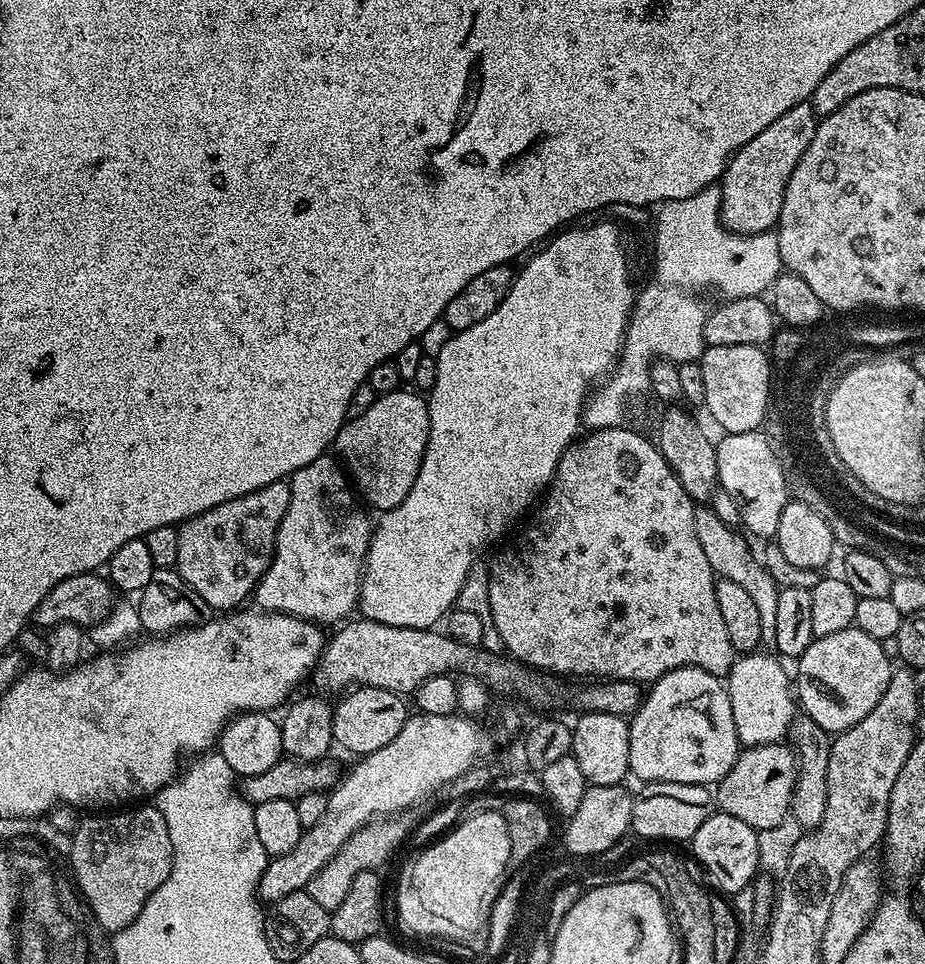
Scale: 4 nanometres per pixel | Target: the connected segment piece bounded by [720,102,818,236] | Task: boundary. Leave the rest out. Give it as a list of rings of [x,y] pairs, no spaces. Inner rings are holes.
[[[811,103],[799,104],[786,110],[782,118],[774,118],[774,122],[770,122],[762,134],[750,138],[746,146],[732,155],[720,184],[720,219],[731,232],[749,236],[773,231],[779,224],[782,198],[786,194],[790,174],[794,174],[798,158],[806,154],[806,146],[810,146],[810,138],[814,138],[817,123],[818,117]]]

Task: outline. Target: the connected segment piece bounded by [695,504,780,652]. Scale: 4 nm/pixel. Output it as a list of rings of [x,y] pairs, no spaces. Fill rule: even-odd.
[[[699,505],[695,510],[695,529],[698,535],[698,542],[705,551],[706,560],[712,571],[721,579],[736,582],[738,586],[745,587],[746,594],[749,594],[754,603],[757,604],[758,614],[761,615],[762,638],[761,647],[768,652],[774,652],[777,648],[775,641],[775,612],[778,607],[777,585],[769,572],[761,566],[750,552],[749,546],[743,535],[737,536],[736,530],[729,524],[722,522],[710,506]]]

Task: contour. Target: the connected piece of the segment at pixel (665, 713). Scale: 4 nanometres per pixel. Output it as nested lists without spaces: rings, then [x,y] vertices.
[[[679,668],[670,670],[649,688],[628,725],[629,773],[644,784],[719,784],[742,751],[725,681],[701,668]]]

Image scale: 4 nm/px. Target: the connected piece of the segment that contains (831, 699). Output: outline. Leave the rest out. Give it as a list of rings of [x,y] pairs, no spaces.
[[[855,626],[838,630],[838,634],[815,637],[795,664],[795,699],[803,715],[818,722],[818,726],[829,734],[845,732],[850,726],[862,722],[862,718],[878,706],[878,698],[886,694],[894,671],[893,661],[886,654],[883,643]]]

